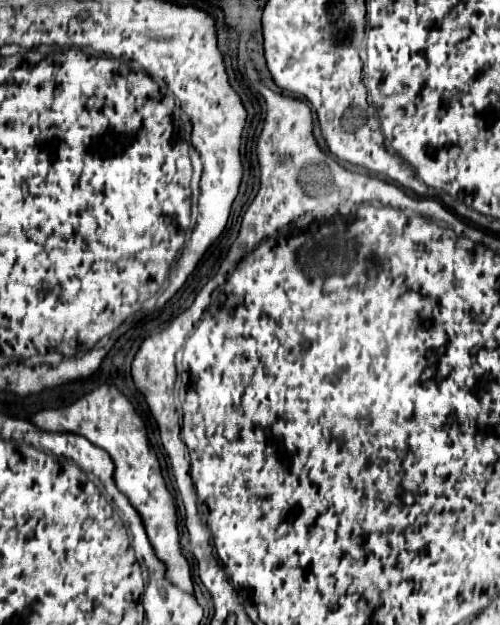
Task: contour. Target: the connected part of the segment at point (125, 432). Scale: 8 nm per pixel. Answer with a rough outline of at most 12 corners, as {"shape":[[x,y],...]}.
{"shape":[[115,384],[31,422],[103,448],[165,578],[193,594],[175,502],[143,416]]}

